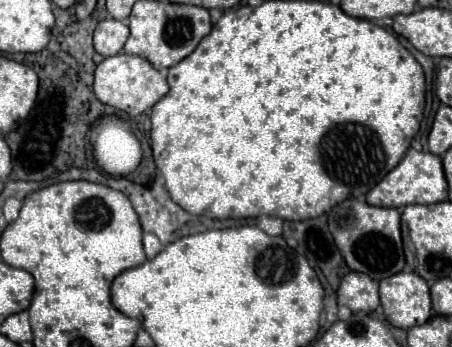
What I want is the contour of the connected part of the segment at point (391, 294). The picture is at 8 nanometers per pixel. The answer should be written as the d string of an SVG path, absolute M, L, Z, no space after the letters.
M398 272L380 280L380 300L388 322L396 328L424 324L432 314L430 288L416 272Z

